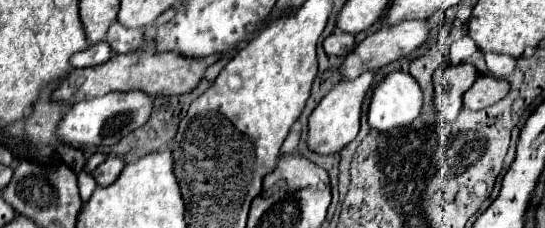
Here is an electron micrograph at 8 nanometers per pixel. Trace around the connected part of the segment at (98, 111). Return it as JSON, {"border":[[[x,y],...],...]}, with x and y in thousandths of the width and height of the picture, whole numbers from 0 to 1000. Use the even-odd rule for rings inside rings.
{"border":[[[261,399],[198,408],[165,443],[136,452],[106,539],[103,601],[117,636],[209,636],[246,566],[261,557],[279,487],[279,425]]]}

